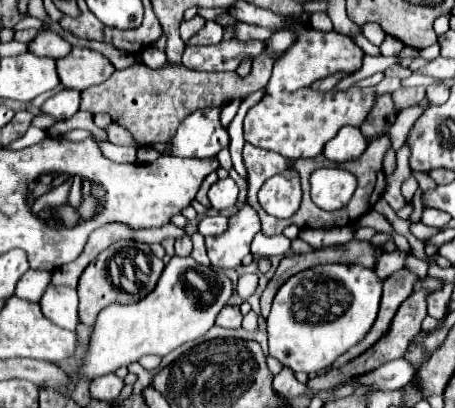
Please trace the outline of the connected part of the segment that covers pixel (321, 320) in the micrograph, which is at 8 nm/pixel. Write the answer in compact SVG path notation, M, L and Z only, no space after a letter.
M323 264L289 278L277 292L267 318L269 354L295 372L315 374L357 346L371 330L381 298L381 280L359 264Z

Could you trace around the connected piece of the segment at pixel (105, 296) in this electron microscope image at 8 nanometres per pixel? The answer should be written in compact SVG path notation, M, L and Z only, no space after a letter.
M121 240L111 244L103 254L99 254L87 270L81 274L77 292L79 292L79 320L85 326L93 326L97 320L97 314L107 304L131 304L137 300L143 300L147 294L153 292L161 272L163 272L163 260L157 258L147 244Z

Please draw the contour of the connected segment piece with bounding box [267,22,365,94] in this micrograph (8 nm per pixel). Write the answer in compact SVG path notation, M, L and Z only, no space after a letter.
M295 22L285 26L285 30L295 32L295 42L275 60L273 74L267 84L267 94L277 94L277 90L299 90L309 88L313 82L323 80L333 74L353 74L363 66L363 50L345 34L339 34L335 30L331 32L319 32L311 28L307 22Z

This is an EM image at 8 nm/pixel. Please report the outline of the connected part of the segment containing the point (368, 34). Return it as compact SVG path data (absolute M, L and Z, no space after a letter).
M365 24L361 30L363 30L365 38L367 38L371 44L375 44L375 46L381 46L381 44L383 44L383 40L385 40L385 32L381 30L379 24Z

